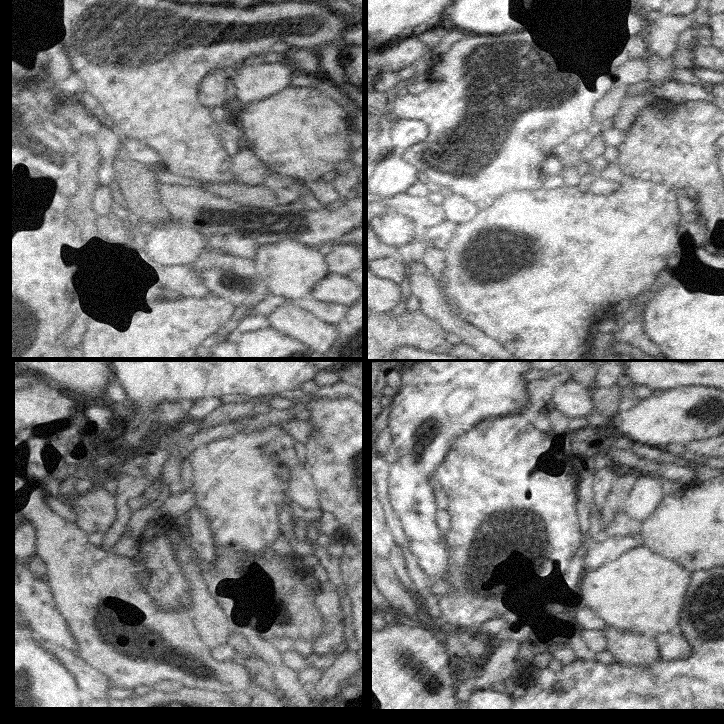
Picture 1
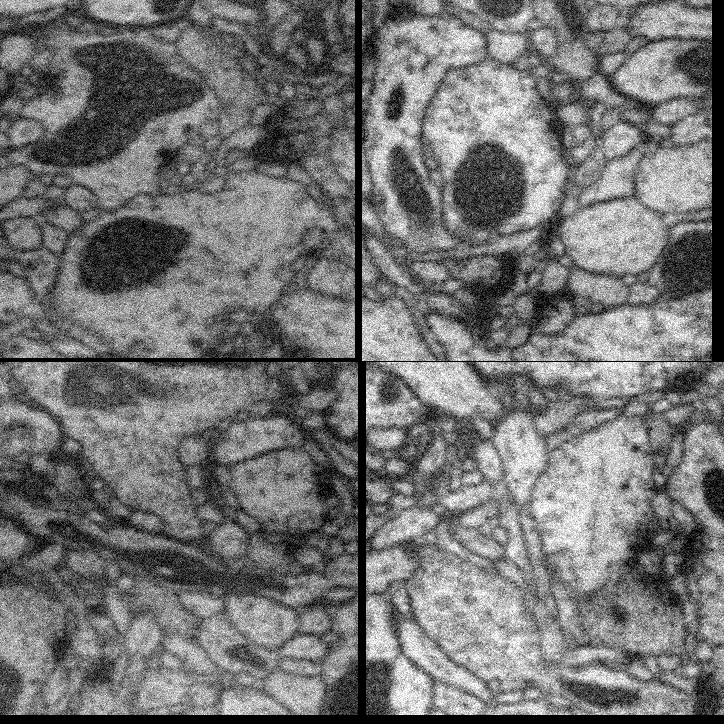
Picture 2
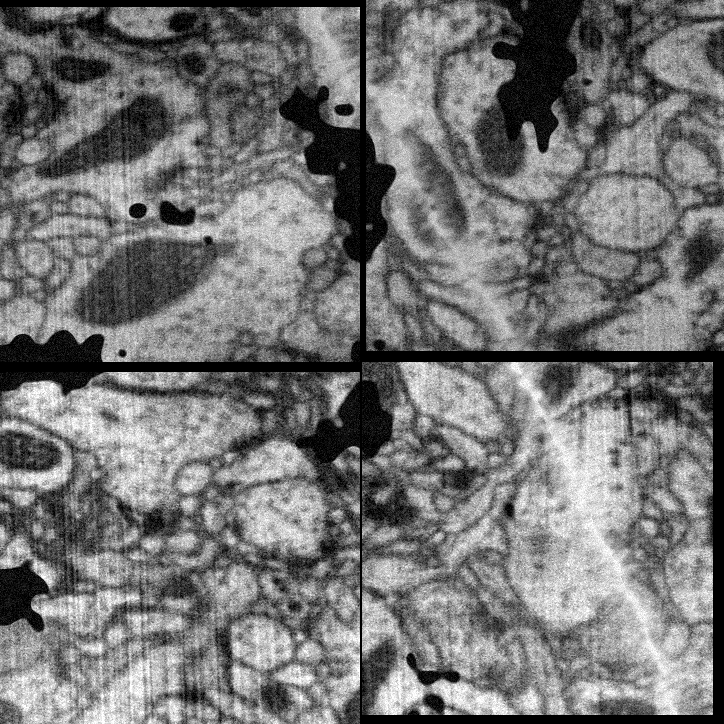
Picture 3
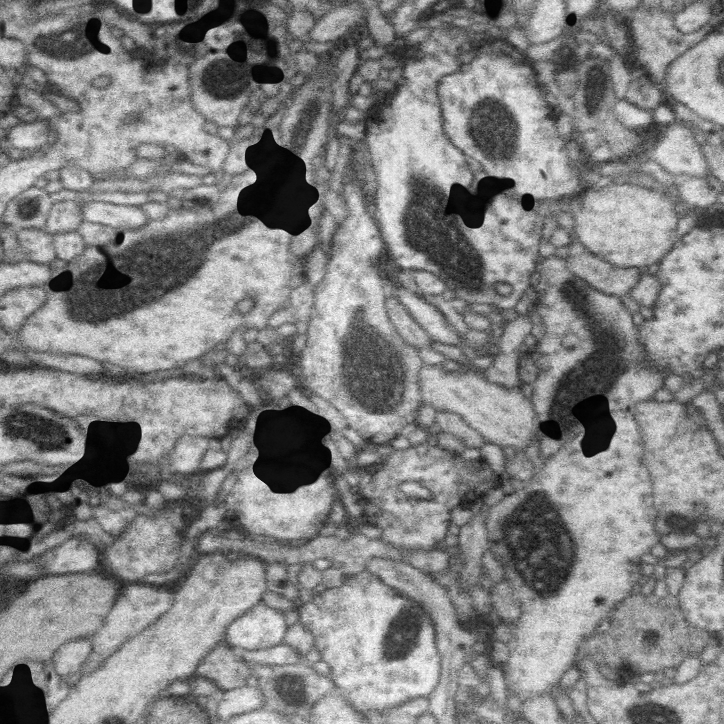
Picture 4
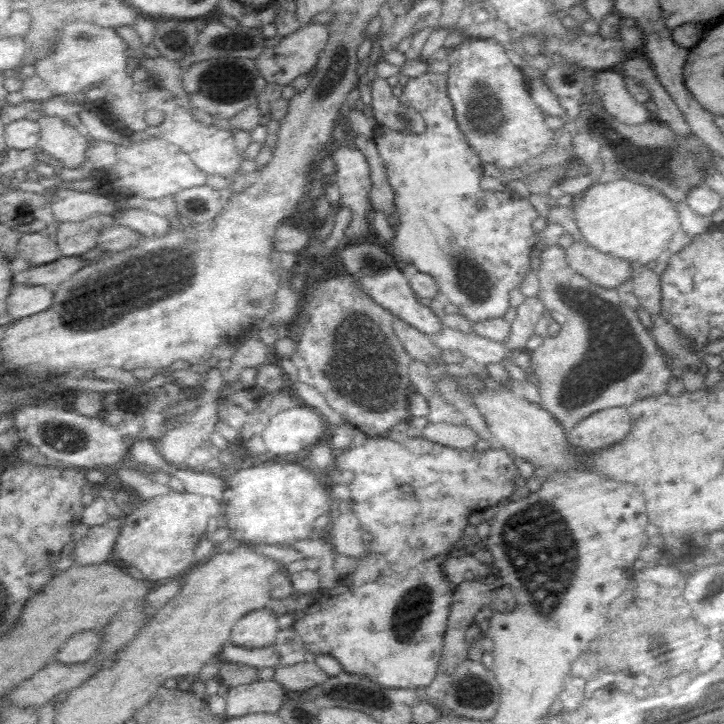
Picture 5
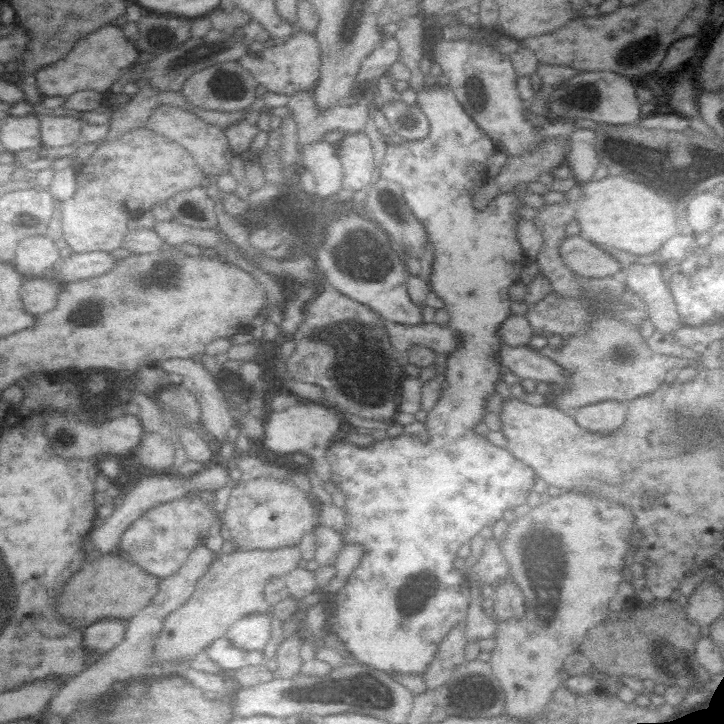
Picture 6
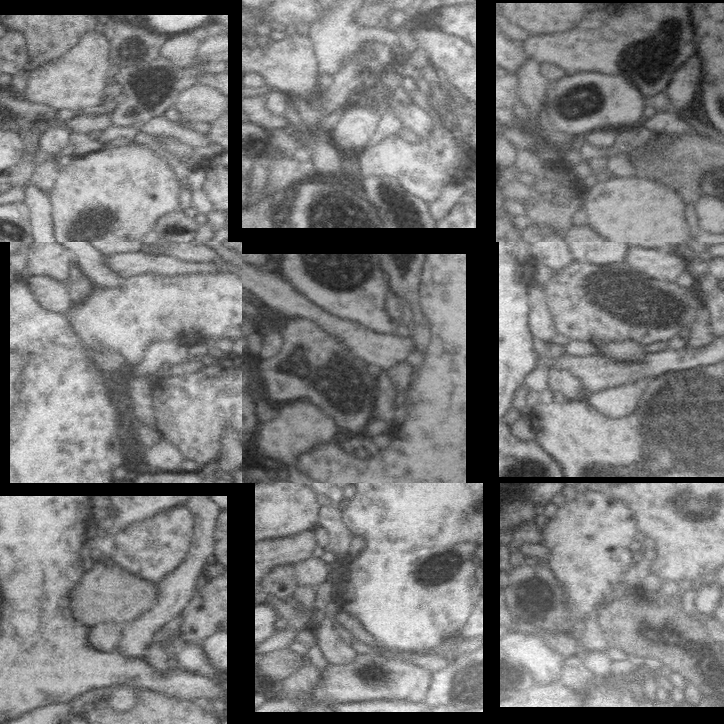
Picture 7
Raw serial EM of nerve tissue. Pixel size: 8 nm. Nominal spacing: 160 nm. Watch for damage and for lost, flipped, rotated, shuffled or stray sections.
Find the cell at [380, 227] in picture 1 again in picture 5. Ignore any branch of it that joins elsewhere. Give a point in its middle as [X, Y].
[37, 249]

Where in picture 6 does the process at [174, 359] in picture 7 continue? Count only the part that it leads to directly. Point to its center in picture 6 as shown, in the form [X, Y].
[217, 420]

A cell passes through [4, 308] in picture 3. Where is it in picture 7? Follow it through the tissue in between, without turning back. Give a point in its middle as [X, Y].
[52, 295]

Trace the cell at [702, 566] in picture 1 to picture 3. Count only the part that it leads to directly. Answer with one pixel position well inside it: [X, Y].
[689, 166]

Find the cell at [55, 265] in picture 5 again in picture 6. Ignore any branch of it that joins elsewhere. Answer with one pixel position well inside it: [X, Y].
[80, 267]

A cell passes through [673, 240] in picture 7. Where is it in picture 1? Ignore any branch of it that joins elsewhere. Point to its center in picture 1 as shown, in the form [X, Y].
[641, 592]

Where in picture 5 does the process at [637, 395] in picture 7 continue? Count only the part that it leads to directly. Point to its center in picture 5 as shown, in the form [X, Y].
[601, 430]

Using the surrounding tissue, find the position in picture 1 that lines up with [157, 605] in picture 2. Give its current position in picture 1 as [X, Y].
[174, 246]

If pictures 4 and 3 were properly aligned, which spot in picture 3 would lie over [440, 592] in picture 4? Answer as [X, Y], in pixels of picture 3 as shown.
[433, 592]

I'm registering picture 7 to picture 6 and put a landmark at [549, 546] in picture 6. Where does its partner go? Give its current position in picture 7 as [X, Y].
[566, 529]

